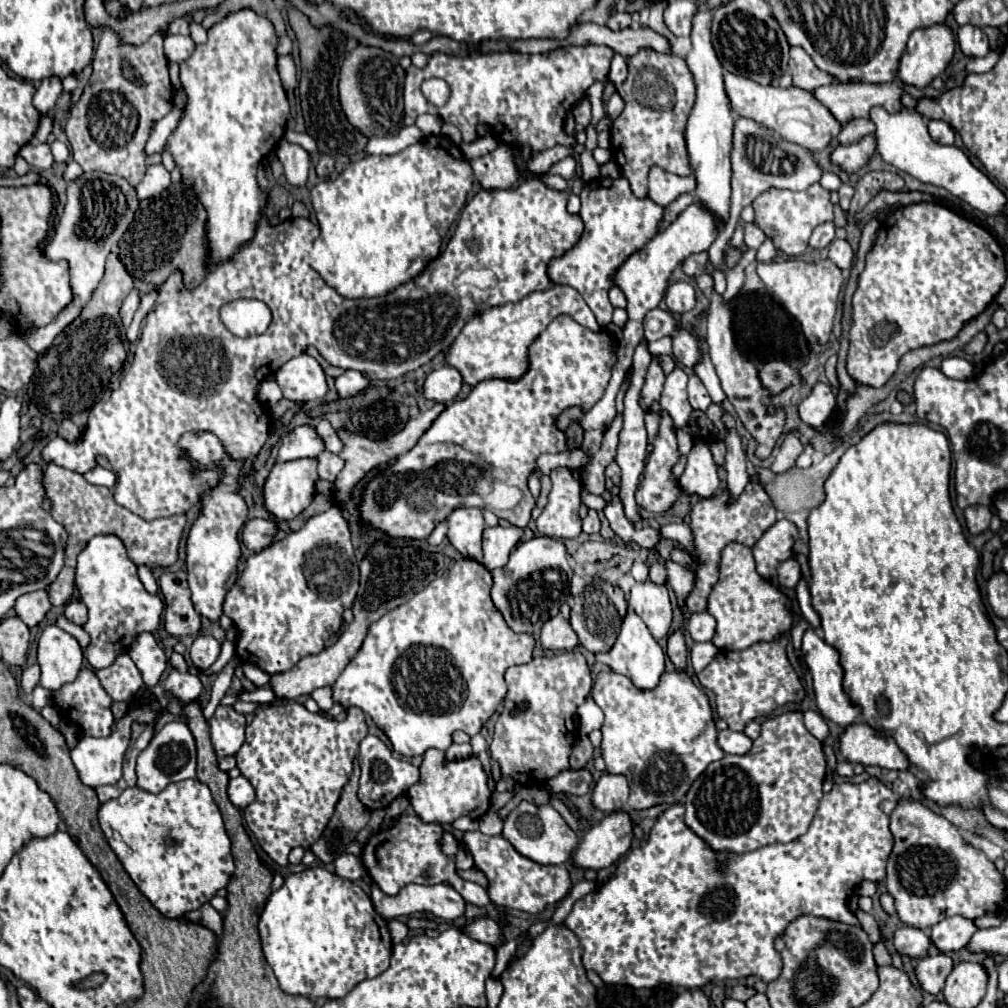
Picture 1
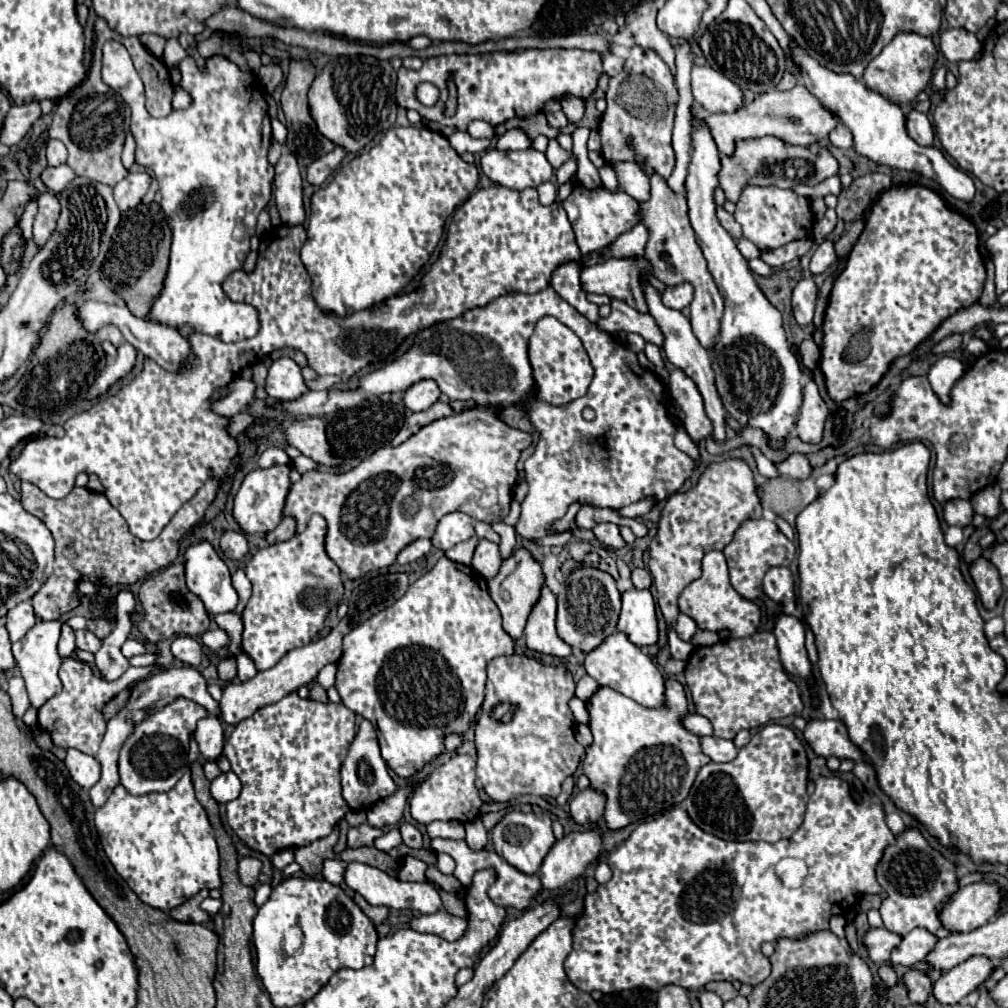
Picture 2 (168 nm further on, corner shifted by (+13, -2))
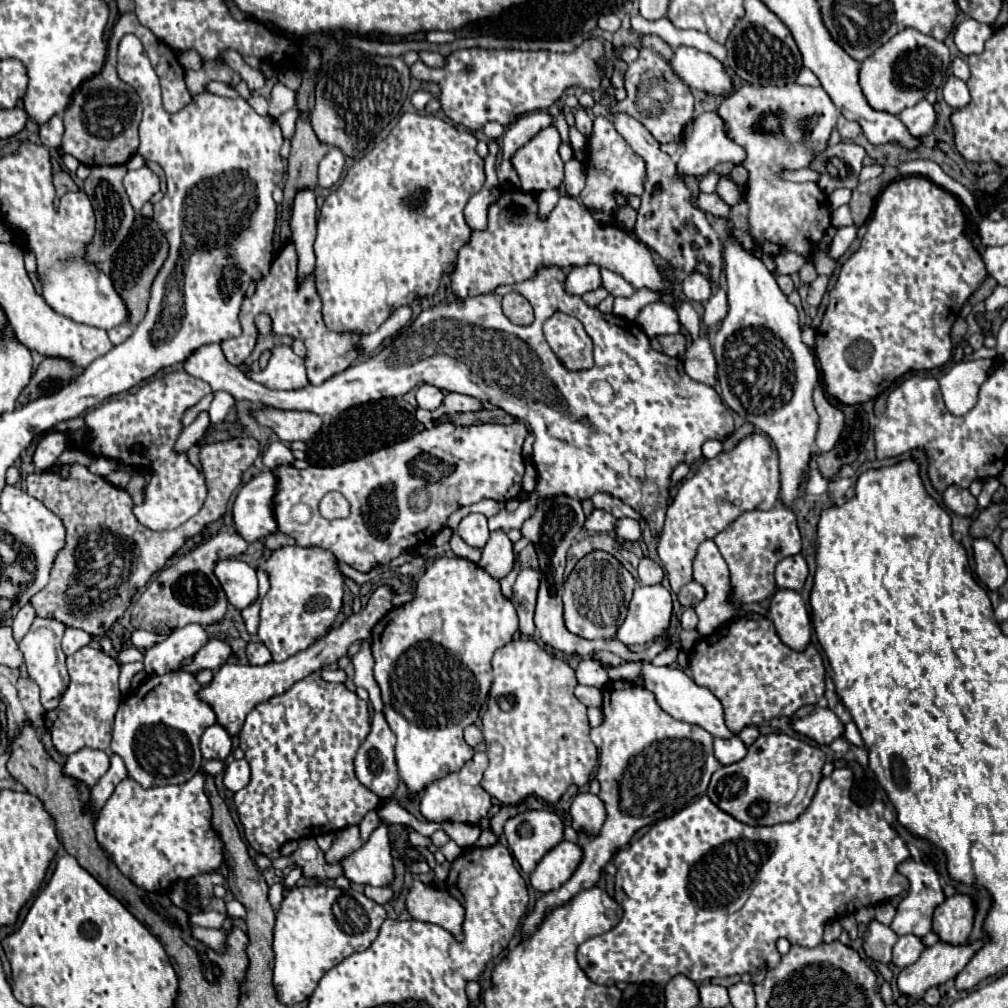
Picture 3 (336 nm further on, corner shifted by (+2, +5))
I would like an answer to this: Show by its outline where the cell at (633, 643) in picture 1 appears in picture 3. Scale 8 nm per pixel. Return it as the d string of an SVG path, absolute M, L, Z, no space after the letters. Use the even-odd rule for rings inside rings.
M625 660L619 666L607 666L607 674L611 680L627 680L627 682L637 682L643 680L643 686L651 690L659 702L659 706L671 714L675 720L687 722L687 724L697 724L705 728L711 736L719 738L731 738L733 734L727 730L725 720L723 720L723 708L721 702L705 688L697 686L683 670L673 668L673 666L655 666L647 660Z

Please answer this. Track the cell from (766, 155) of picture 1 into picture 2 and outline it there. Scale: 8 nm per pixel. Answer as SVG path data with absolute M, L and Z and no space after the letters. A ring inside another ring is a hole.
M762 137L762 139L750 139L750 141L738 141L736 143L734 157L724 157L720 161L720 187L726 193L726 199L736 203L742 189L746 185L778 185L782 189L790 189L792 185L818 185L824 179L838 173L838 159L822 147L820 153L812 153L808 147L788 147L776 137Z

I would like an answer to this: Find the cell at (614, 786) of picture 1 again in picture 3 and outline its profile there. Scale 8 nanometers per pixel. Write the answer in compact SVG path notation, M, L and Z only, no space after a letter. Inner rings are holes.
M577 794L573 804L571 804L571 826L575 830L583 830L583 832L589 832L589 834L597 834L607 818L607 812L605 812L605 804L601 802L599 796L595 794Z

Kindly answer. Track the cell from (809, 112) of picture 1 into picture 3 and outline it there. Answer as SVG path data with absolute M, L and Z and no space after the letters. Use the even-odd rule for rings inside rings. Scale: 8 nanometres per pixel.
M679 46L675 48L671 66L693 90L701 90L711 96L727 96L733 92L731 74L723 66L723 62L719 62L711 54Z

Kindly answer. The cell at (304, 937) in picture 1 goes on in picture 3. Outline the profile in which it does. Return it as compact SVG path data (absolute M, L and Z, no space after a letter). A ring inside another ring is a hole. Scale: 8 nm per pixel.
M327 884L287 890L281 908L275 912L273 928L273 984L279 1002L293 1006L307 1000L327 970L373 944L385 918L385 908L357 890L353 894L353 890L339 890Z

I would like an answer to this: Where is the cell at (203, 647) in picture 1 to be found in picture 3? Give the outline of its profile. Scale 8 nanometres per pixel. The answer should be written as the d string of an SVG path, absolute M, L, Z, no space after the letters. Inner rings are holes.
M187 624L169 634L161 644L155 644L145 650L145 672L149 676L175 672L183 660L193 658L207 644L209 636L201 624Z

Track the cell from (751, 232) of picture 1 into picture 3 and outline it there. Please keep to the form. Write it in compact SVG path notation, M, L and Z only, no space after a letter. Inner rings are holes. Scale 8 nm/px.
M699 194L697 206L701 210L705 210L705 212L717 214L717 216L721 216L721 218L731 222L731 206L727 206L719 194Z

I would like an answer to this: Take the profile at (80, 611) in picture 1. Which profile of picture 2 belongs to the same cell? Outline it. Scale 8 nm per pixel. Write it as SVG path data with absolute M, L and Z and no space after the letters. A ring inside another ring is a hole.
M64 625L60 641L58 641L58 653L60 653L60 657L70 657L74 653L74 649L76 649L76 645L74 645L74 629Z

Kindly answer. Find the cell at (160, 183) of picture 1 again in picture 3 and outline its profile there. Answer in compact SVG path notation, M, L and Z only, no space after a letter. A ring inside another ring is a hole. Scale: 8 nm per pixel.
M143 166L139 170L129 170L127 176L123 178L123 186L131 200L131 206L139 212L143 204L151 200L155 192L159 192L159 176L147 166Z

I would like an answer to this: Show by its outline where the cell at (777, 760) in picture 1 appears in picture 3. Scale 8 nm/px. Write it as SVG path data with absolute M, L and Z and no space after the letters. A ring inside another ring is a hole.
M773 732L759 736L743 760L721 766L709 782L707 796L711 802L733 816L735 820L749 826L775 826L785 822L795 822L811 804L817 786L821 782L821 768L825 764L825 754L783 732ZM801 774L811 774L809 786L801 792Z

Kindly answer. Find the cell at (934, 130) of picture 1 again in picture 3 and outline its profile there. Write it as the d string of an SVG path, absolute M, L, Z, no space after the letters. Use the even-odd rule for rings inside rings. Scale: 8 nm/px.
M921 100L919 104L905 108L903 112L899 112L899 118L903 120L903 124L907 126L907 130L913 136L927 136L933 132L935 124L937 124L935 108L927 100Z

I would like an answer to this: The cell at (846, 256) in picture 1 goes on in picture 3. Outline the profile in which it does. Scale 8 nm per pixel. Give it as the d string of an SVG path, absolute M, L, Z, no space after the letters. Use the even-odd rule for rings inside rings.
M849 226L849 228L839 228L837 234L833 236L833 242L829 246L829 256L833 260L837 260L839 256L843 256L843 252L849 248L849 244L855 240L857 236L857 226Z

